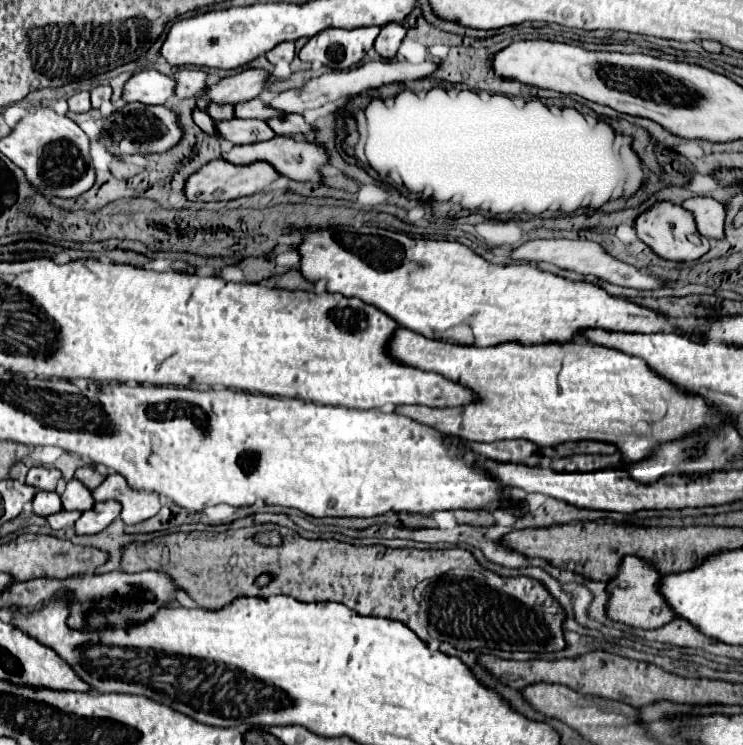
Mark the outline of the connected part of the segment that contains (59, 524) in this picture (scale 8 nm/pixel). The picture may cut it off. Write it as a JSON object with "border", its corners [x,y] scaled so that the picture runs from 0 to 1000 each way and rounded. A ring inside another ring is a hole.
{"border":[[[82,685],[82,687],[74,687],[74,690],[63,693],[61,698],[63,698],[63,703],[66,703],[71,711],[82,711],[82,709],[98,706],[106,693],[109,693],[109,687],[90,687],[90,685]]]}

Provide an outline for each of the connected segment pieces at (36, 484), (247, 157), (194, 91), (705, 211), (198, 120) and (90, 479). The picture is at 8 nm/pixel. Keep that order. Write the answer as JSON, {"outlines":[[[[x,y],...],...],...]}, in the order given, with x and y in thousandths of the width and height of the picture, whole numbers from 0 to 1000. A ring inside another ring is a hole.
{"outlines":[[[[47,626],[36,634],[36,650],[50,658],[74,658],[79,642],[82,642],[82,634],[74,628]]],[[[370,183],[359,191],[343,191],[343,193],[330,193],[330,196],[314,196],[311,204],[300,207],[303,215],[314,220],[338,220],[346,215],[357,215],[370,223],[370,228],[378,236],[386,236],[392,242],[416,242],[416,244],[432,244],[432,226],[443,220],[443,207],[435,193],[427,191],[413,191],[413,188],[397,188],[389,183]]],[[[244,94],[233,102],[238,107],[236,126],[241,132],[260,132],[276,118],[276,105],[279,99],[273,94]]],[[[927,266],[919,271],[919,279],[930,282],[938,298],[941,311],[952,319],[970,322],[976,319],[976,277],[960,266]]],[[[262,145],[262,148],[260,148],[260,161],[262,161],[262,166],[265,166],[273,177],[279,177],[279,180],[284,180],[284,183],[292,185],[292,177],[289,177],[289,161],[284,161],[284,156],[279,156],[276,148]]],[[[112,626],[112,628],[106,628],[106,631],[101,634],[101,642],[104,642],[106,647],[112,647],[120,658],[131,655],[131,652],[141,644],[141,639],[133,636],[125,626]]]]}

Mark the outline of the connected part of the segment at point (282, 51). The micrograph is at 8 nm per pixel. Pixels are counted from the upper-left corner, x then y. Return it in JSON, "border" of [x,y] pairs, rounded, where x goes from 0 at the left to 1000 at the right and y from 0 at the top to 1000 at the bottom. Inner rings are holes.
{"border":[[[376,56],[376,59],[373,59],[367,67],[362,67],[357,75],[359,75],[359,81],[362,81],[365,86],[373,86],[376,81],[392,83],[394,75],[397,75],[397,62],[394,62],[394,56]]]}

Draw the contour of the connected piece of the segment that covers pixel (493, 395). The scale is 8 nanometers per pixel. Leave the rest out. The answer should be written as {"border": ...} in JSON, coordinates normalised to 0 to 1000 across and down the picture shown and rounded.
{"border":[[[534,440],[529,446],[529,451],[521,459],[521,475],[526,481],[532,481],[532,486],[542,489],[542,491],[556,491],[564,497],[575,497],[575,499],[588,499],[594,505],[599,505],[602,510],[612,510],[620,513],[623,518],[629,518],[642,534],[634,542],[618,545],[618,548],[577,548],[577,545],[534,545],[534,556],[550,558],[559,566],[577,572],[577,574],[588,574],[588,580],[594,580],[596,585],[612,585],[612,588],[626,588],[626,591],[639,591],[639,593],[666,593],[666,591],[682,591],[682,588],[707,588],[720,593],[723,599],[750,599],[755,593],[766,593],[766,591],[812,591],[812,593],[825,593],[833,599],[838,617],[841,620],[857,620],[865,617],[865,612],[873,612],[876,604],[882,601],[882,596],[887,593],[900,593],[908,588],[922,585],[925,580],[941,574],[943,569],[960,569],[965,564],[978,564],[970,553],[952,548],[952,542],[946,540],[946,534],[930,532],[930,529],[919,529],[914,521],[908,521],[906,515],[900,515],[898,510],[892,510],[890,505],[884,505],[865,483],[841,478],[830,470],[820,470],[820,467],[809,467],[801,462],[790,462],[790,459],[769,459],[769,462],[699,462],[699,459],[682,459],[682,462],[666,462],[666,464],[639,464],[639,462],[607,462],[607,459],[596,459],[596,456],[577,456],[561,446],[553,446],[548,440]]]}

